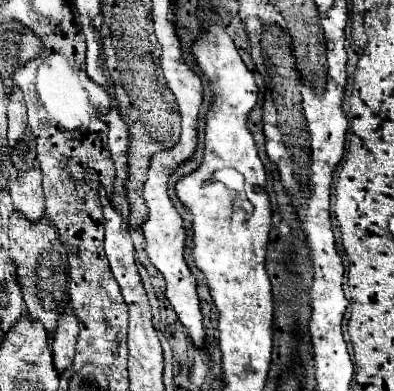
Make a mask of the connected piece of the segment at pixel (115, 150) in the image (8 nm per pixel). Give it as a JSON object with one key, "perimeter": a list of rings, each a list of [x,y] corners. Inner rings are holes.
{"perimeter":[[[112,101],[112,109],[108,115],[102,117],[108,127],[110,127],[110,133],[108,133],[108,149],[112,153],[112,161],[114,161],[114,167],[126,167],[126,151],[128,151],[128,127],[126,123],[122,121],[118,109],[116,109],[116,101]]]}

